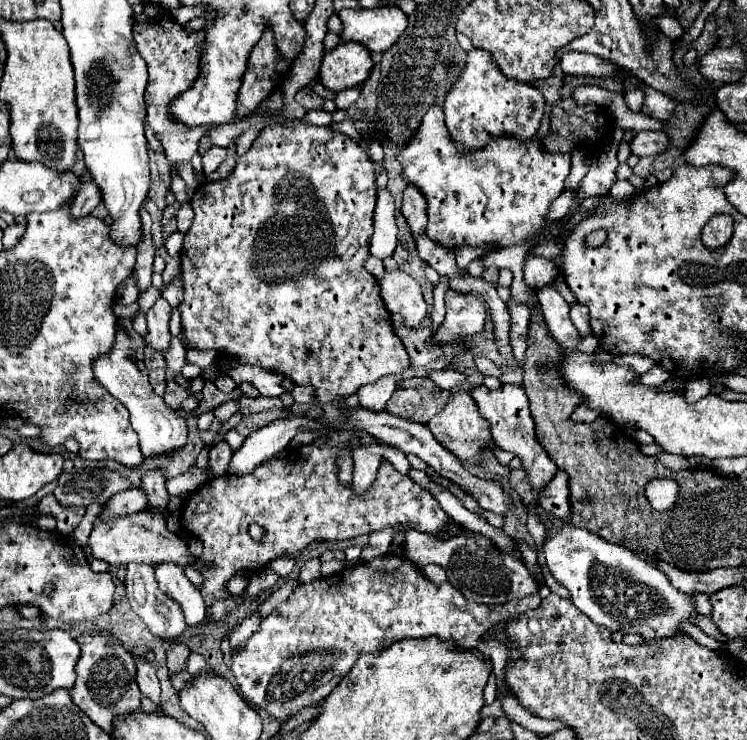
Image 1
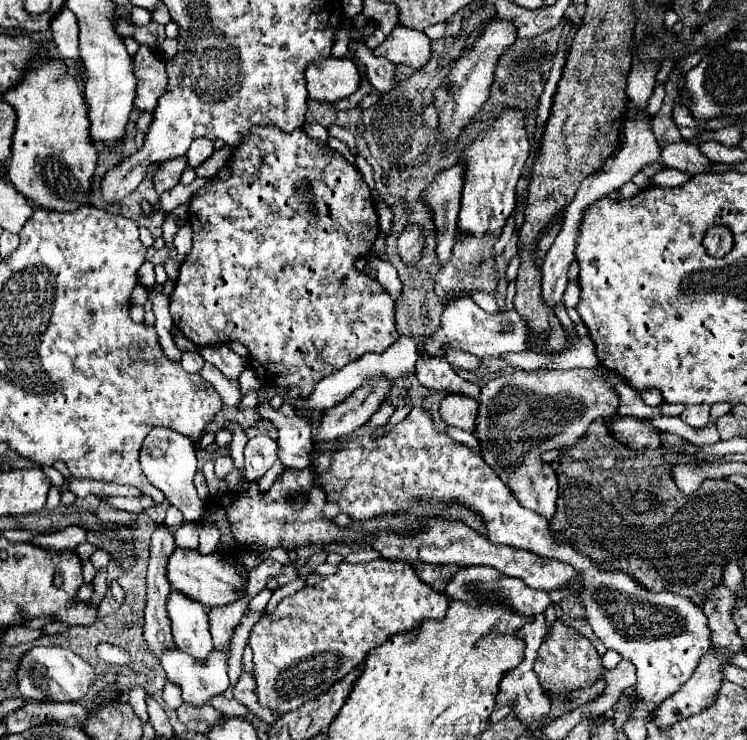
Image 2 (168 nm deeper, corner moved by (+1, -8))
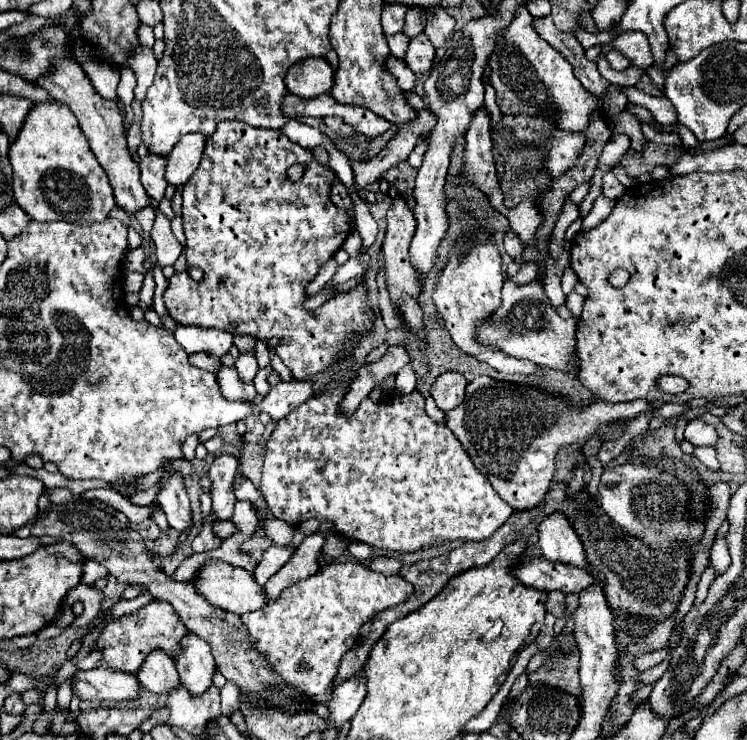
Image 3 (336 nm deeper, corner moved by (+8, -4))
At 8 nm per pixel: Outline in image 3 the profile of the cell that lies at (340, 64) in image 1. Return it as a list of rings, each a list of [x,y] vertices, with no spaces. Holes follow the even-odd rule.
[[[304,58],[288,70],[284,82],[288,82],[288,90],[296,96],[318,96],[330,92],[334,84],[334,68],[326,58]]]

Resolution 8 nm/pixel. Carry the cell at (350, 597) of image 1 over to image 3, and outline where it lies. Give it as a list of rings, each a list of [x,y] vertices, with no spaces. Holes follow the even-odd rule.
[[[344,560],[322,566],[316,574],[286,588],[278,600],[242,616],[252,648],[288,686],[322,700],[330,700],[330,686],[338,664],[360,640],[360,628],[378,612],[406,602],[414,586],[400,574],[386,576],[360,562]]]

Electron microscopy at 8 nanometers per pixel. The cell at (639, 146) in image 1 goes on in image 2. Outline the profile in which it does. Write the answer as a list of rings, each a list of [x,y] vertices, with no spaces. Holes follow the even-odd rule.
[[[679,142],[679,144],[669,144],[667,148],[663,148],[661,152],[661,160],[675,170],[681,170],[689,176],[697,176],[697,174],[707,174],[711,172],[711,168],[715,166],[707,156],[703,156],[699,152],[697,146],[689,144],[689,142]]]

